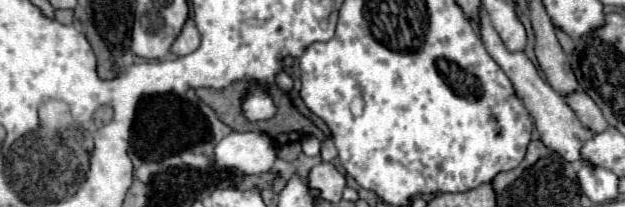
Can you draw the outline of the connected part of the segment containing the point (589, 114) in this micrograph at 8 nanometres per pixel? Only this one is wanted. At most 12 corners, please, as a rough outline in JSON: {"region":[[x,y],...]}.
{"region":[[585,91],[565,95],[565,103],[591,131],[609,125]]}

